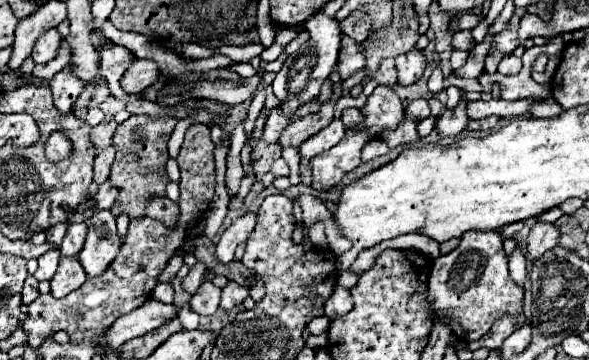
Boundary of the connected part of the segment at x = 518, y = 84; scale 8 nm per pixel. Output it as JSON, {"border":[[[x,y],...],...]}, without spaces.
{"border":[[[532,47],[524,53],[522,61],[524,67],[518,75],[504,76],[498,72],[494,74],[482,73],[480,75],[480,83],[484,92],[492,91],[492,85],[498,83],[500,85],[500,97],[508,99],[508,101],[516,101],[516,99],[530,99],[530,101],[542,101],[548,99],[552,95],[548,85],[536,85],[536,81],[530,77],[532,73],[532,61],[540,55],[540,53],[548,53],[546,47]]]}

